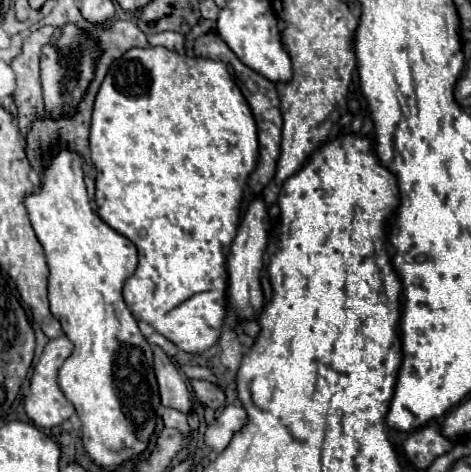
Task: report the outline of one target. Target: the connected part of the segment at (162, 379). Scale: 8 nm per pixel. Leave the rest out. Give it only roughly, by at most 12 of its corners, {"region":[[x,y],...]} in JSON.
{"region":[[154,347],[164,407],[190,413],[190,391],[170,357]]}

